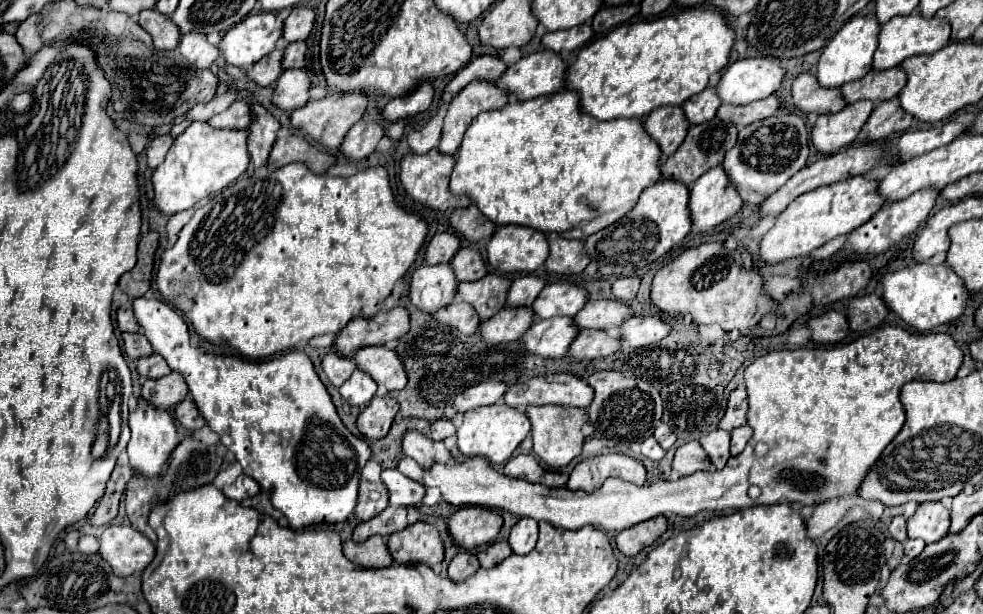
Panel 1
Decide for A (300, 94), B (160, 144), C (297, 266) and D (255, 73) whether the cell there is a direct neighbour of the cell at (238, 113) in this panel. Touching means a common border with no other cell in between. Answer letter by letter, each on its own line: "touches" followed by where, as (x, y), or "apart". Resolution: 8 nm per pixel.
A: apart
B: apart
C: apart
D: apart

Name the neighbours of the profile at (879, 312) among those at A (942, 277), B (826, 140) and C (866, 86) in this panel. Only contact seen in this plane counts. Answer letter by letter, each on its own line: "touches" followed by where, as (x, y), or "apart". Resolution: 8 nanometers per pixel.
A: touches (884, 302)
B: apart
C: apart

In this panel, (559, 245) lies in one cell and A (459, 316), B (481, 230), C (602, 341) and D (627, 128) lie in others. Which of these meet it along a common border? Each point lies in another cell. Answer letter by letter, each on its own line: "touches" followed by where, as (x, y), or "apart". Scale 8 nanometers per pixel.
A: apart
B: apart
C: apart
D: touches (565, 237)

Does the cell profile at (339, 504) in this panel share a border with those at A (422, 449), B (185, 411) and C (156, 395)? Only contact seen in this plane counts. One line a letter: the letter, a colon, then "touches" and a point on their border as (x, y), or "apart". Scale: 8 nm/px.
A: apart
B: touches (198, 411)
C: touches (183, 378)

